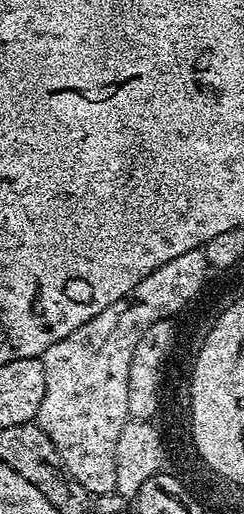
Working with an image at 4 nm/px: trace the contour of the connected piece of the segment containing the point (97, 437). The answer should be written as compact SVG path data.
M201 248L187 250L187 254L179 254L179 258L171 258L171 262L163 262L159 270L147 274L135 290L131 290L119 302L107 306L103 314L95 314L79 330L67 334L59 342L55 342L39 359L45 367L45 397L37 411L35 421L55 442L55 450L59 450L59 458L67 466L71 478L79 486L89 491L90 497L102 496L108 492L116 492L115 446L119 446L119 434L123 434L123 426L127 422L127 374L131 366L131 354L135 354L135 346L139 346L139 338L155 322L167 320L169 312L177 311L185 304L189 296L201 287L205 276L205 261L198 255Z

